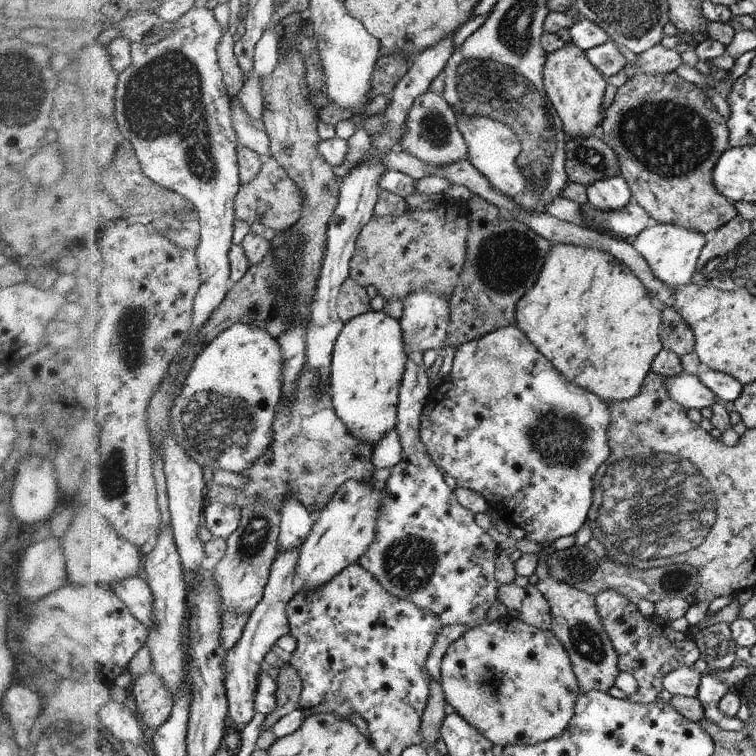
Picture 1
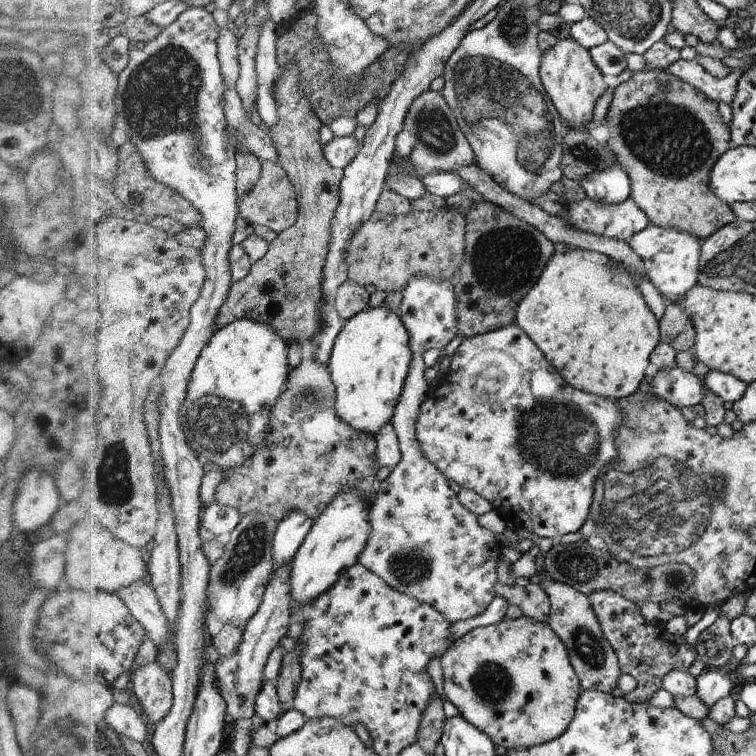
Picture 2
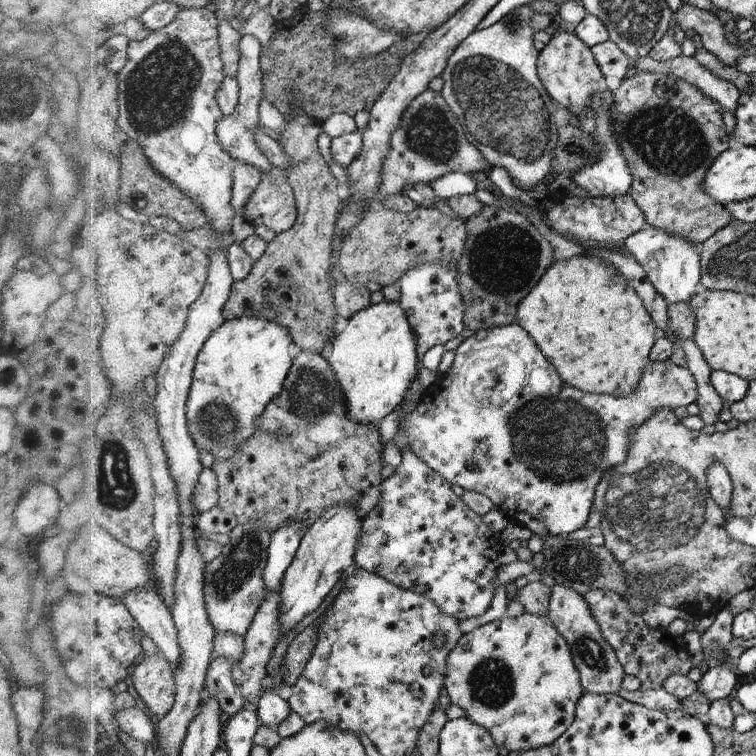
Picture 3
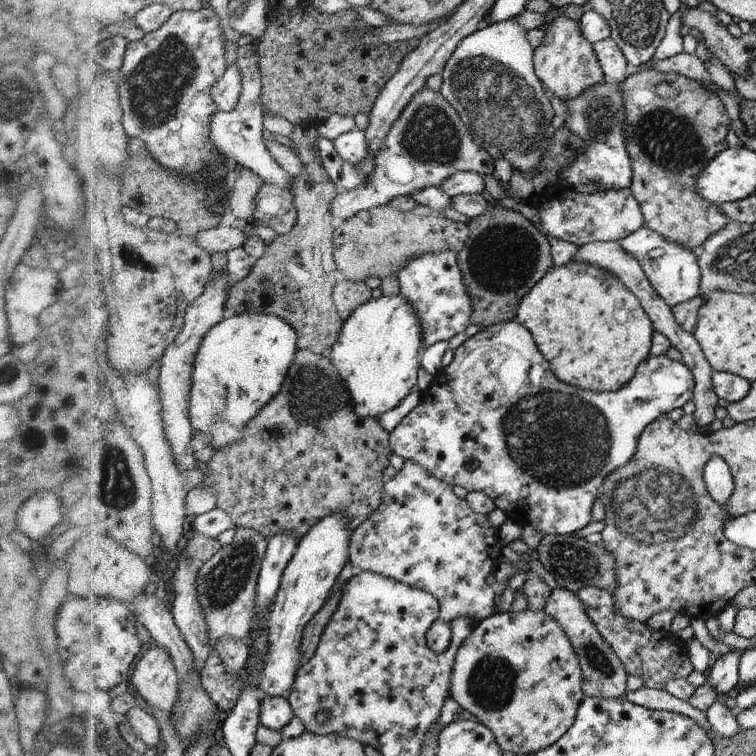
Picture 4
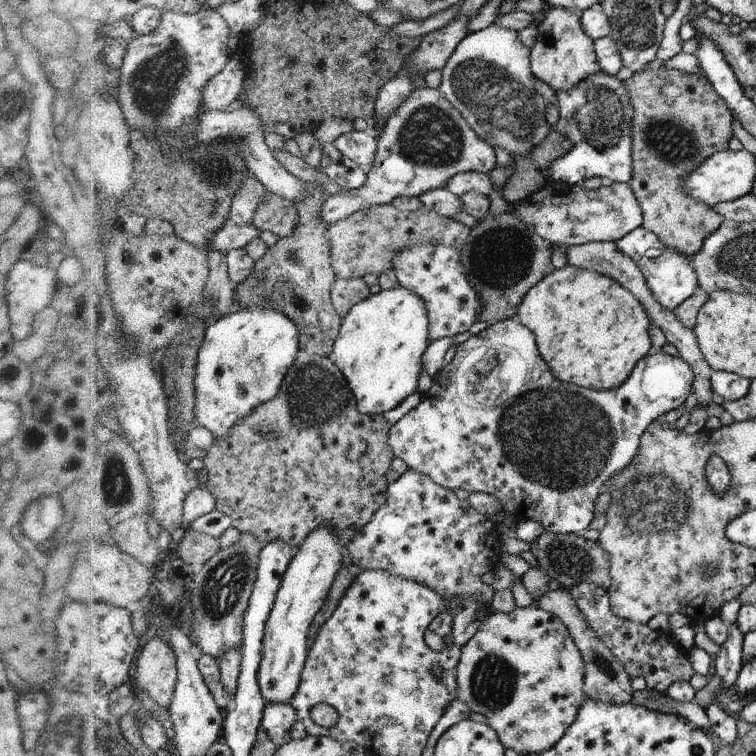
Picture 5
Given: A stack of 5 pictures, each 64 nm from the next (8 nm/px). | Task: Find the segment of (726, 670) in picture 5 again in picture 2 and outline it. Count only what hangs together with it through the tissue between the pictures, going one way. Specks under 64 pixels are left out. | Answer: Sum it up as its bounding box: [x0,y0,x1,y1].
[696,668,734,712]

